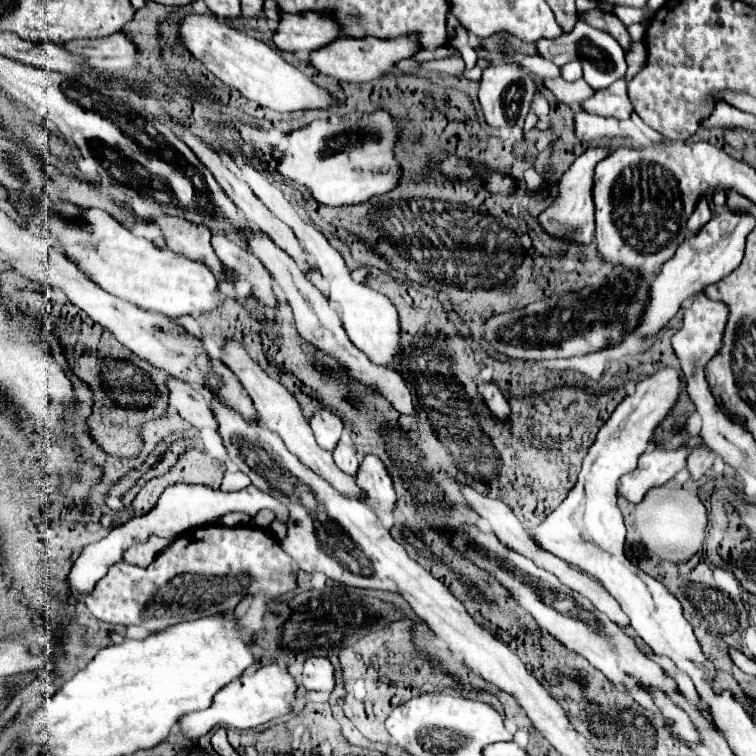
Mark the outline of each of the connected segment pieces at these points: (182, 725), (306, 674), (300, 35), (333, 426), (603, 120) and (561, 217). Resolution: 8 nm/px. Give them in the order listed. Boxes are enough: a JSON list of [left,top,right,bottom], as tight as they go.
[[173,663,297,741],[301,657,335,693],[273,13,339,57],[309,407,343,451],[575,107,629,141],[539,149,607,245]]

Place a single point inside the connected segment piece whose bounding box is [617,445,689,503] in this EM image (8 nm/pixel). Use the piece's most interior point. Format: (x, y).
(657, 466)

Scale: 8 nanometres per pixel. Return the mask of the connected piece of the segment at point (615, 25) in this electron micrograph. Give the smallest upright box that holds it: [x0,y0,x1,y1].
[577,9,631,49]

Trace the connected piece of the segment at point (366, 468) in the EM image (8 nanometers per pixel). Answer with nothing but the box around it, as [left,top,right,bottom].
[357,455,395,513]

